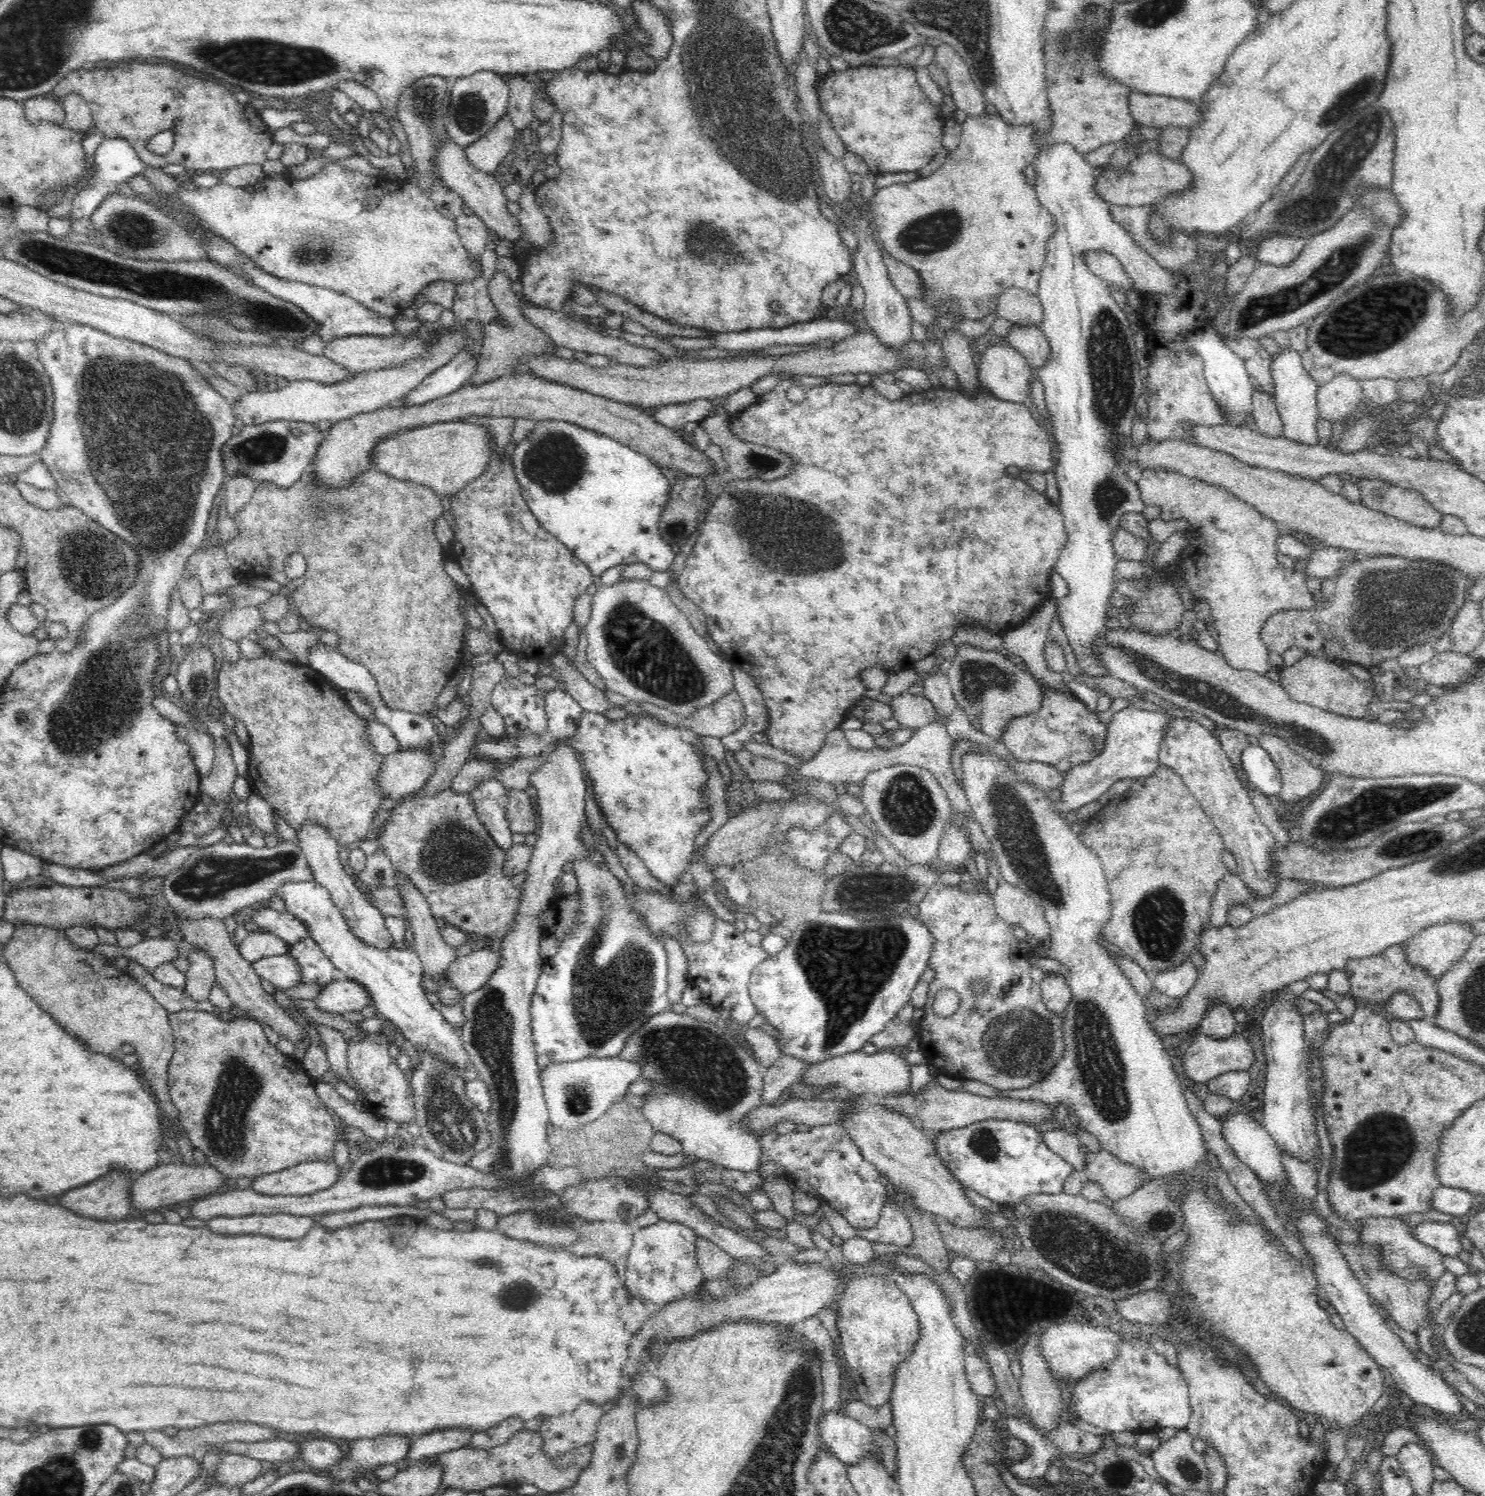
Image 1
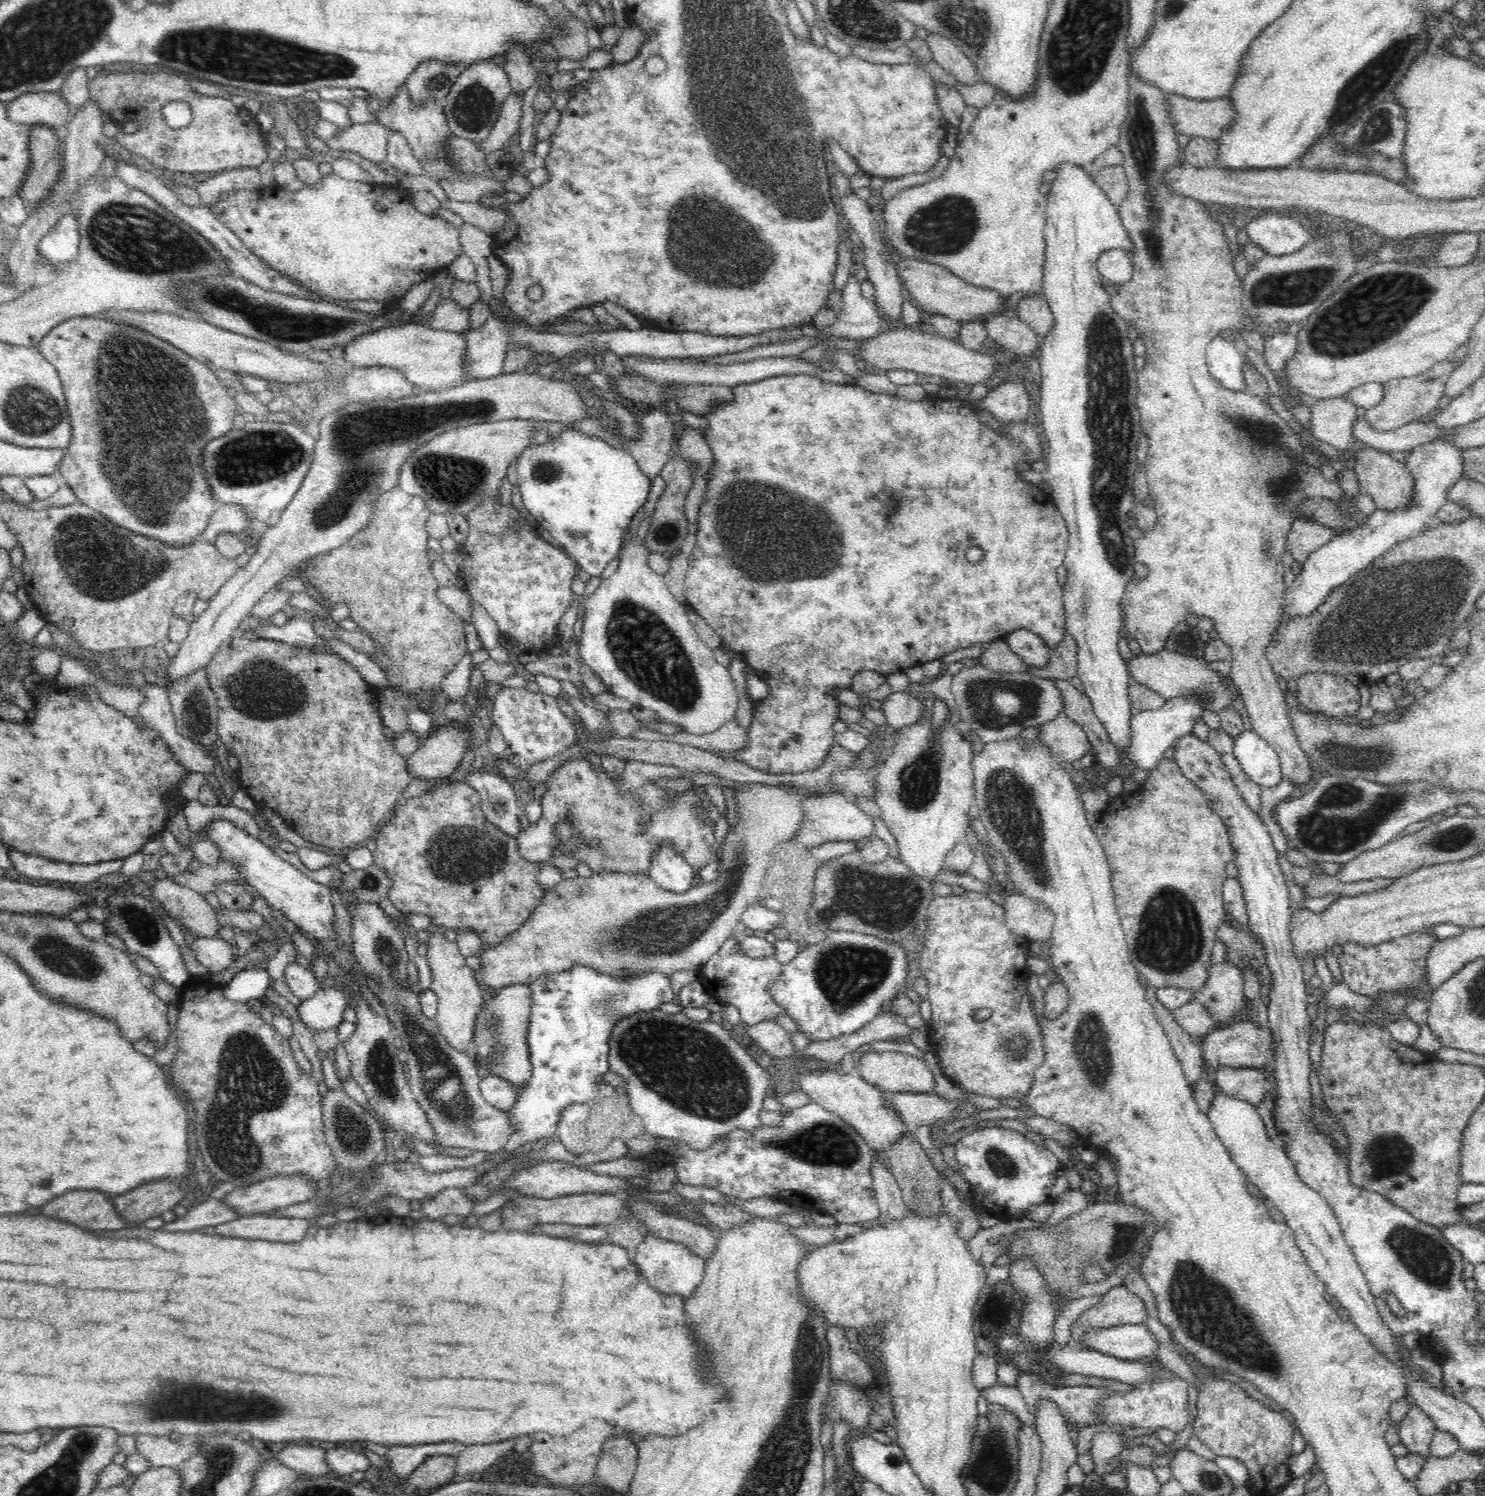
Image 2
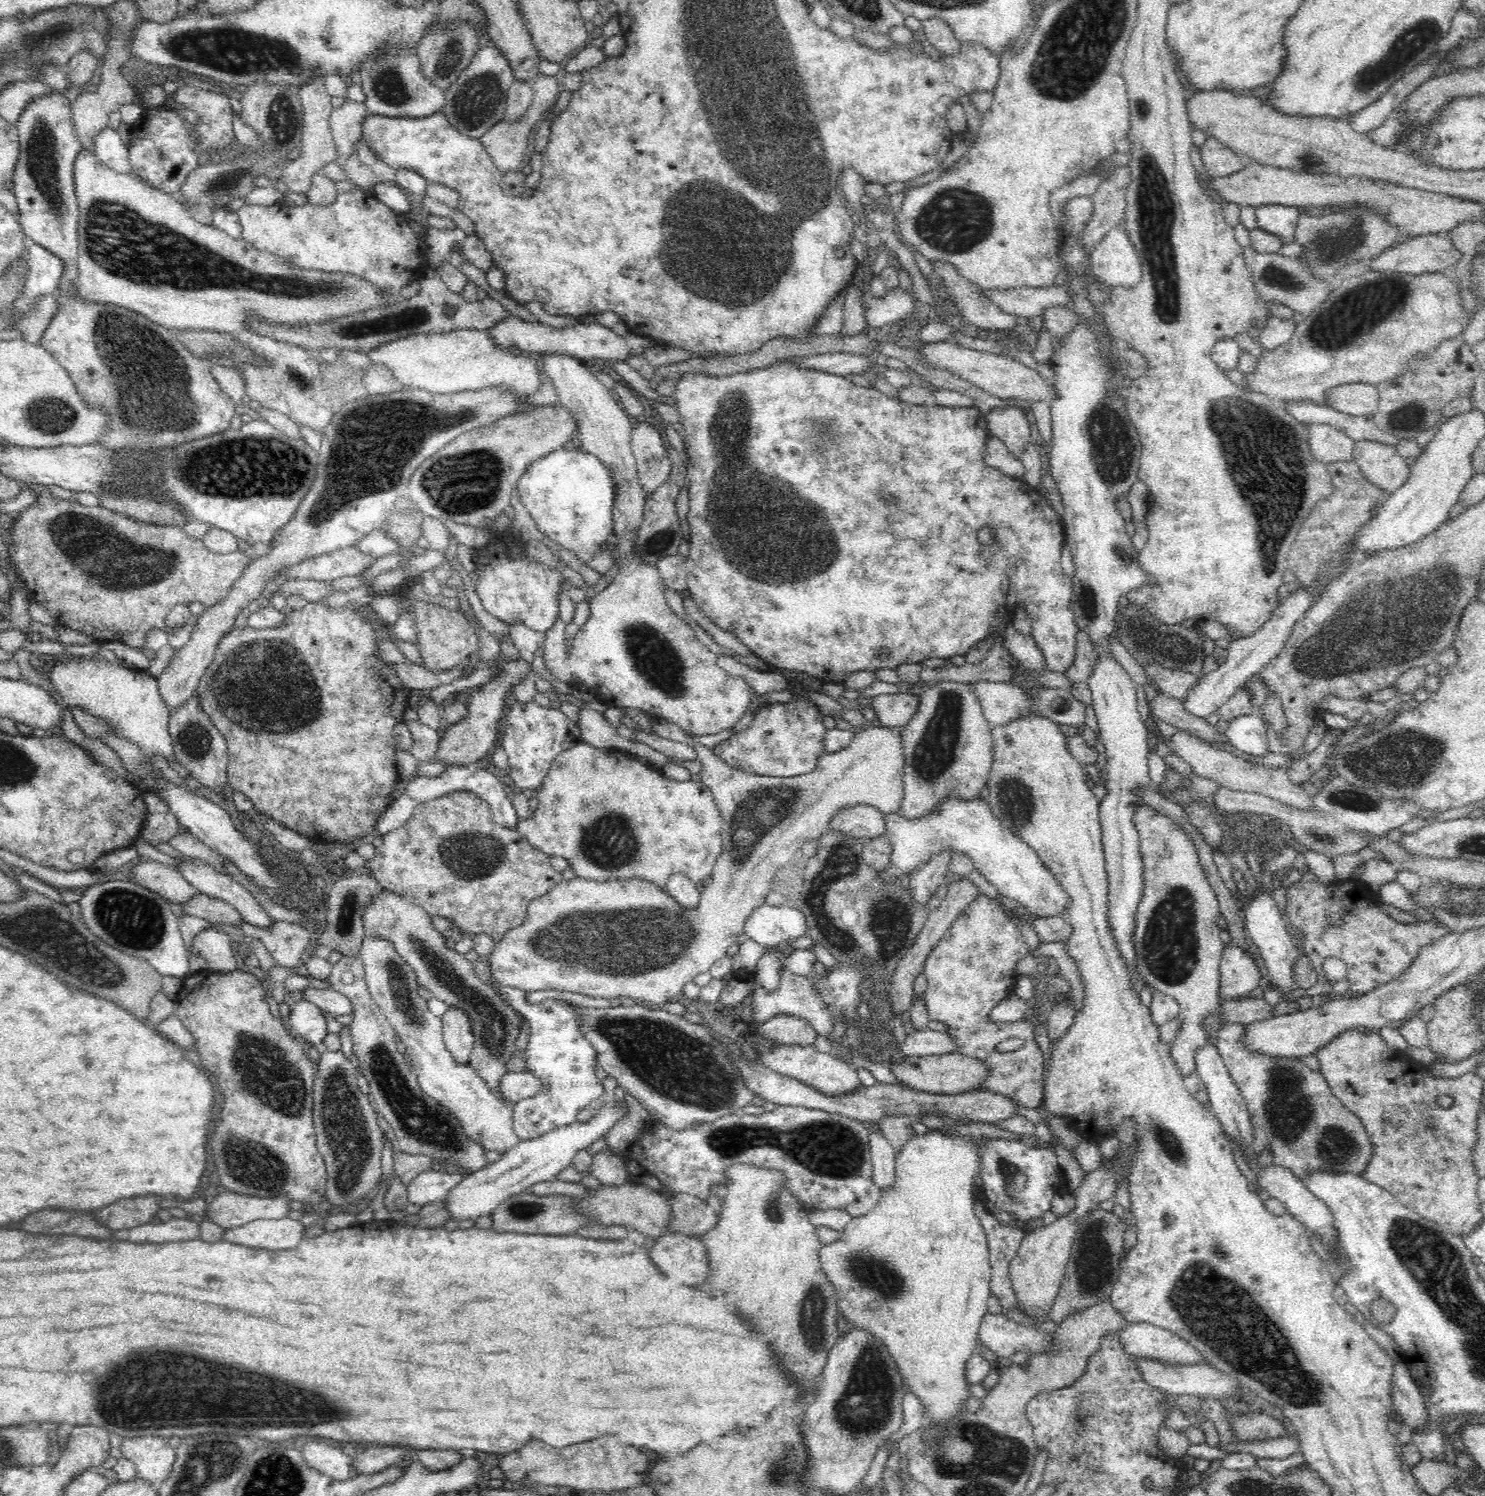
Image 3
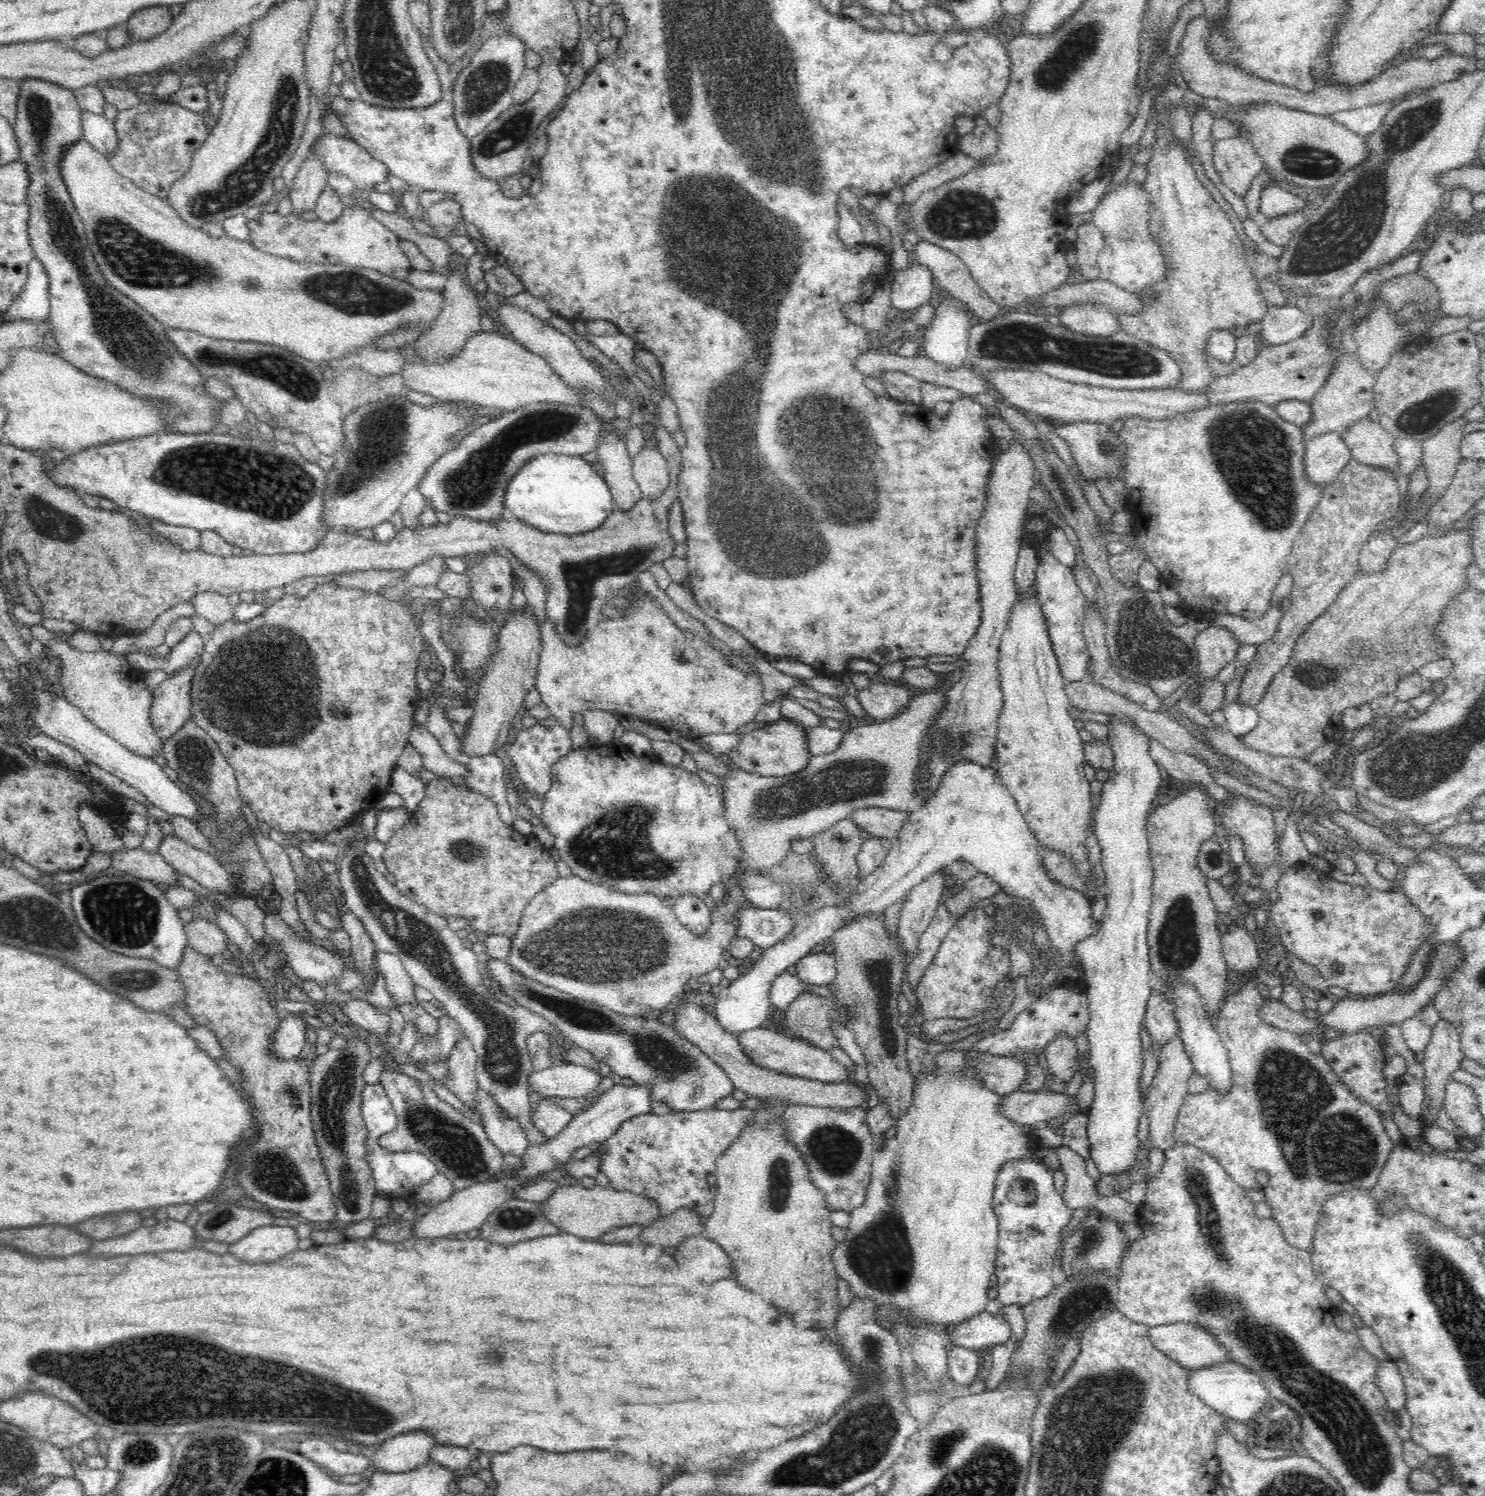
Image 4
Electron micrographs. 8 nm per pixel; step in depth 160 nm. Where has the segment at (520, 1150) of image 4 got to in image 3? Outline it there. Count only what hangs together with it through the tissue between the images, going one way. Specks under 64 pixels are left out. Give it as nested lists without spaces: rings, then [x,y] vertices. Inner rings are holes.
[[[365,936],[359,953],[368,990],[404,1043],[406,1057],[422,1091],[448,1107],[460,1121],[462,1132],[487,1151],[496,1150],[502,1155],[514,1148],[521,1140],[512,1127],[513,1108],[499,1100],[471,1064],[454,1061],[443,1039],[441,1019],[428,1009],[427,1000],[418,994],[417,974],[402,960],[393,943],[382,936]]]

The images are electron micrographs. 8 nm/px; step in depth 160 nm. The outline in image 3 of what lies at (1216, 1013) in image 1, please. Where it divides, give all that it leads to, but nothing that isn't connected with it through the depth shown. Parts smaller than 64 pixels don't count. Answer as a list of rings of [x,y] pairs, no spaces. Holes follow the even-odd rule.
[[[1231,941],[1223,948],[1220,961],[1220,1000],[1229,1001],[1236,998],[1247,998],[1249,992],[1258,988],[1260,982],[1260,967],[1250,951]]]

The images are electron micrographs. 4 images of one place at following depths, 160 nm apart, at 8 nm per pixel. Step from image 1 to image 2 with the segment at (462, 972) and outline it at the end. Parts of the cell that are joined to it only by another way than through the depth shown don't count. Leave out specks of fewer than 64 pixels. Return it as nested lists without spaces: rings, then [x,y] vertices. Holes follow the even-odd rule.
[[[743,784],[742,788],[736,788],[736,790],[726,791],[729,800],[736,802],[738,810],[736,812],[736,824],[734,827],[727,830],[726,836],[724,836],[724,844],[722,844],[722,861],[720,868],[718,868],[718,878],[712,882],[701,882],[696,888],[692,887],[688,892],[684,894],[678,894],[670,892],[660,888],[650,875],[642,874],[641,872],[610,872],[610,874],[595,874],[590,877],[575,877],[560,880],[552,889],[545,892],[545,895],[541,898],[540,904],[536,906],[536,910],[532,912],[532,916],[524,922],[524,925],[514,932],[511,932],[508,936],[505,936],[500,944],[493,945],[491,949],[488,949],[480,954],[482,966],[481,969],[474,974],[476,983],[478,980],[482,980],[487,986],[495,989],[496,991],[504,988],[504,986],[512,986],[512,984],[531,984],[544,974],[550,974],[550,972],[566,972],[570,970],[572,966],[581,964],[582,966],[590,966],[602,974],[613,976],[614,978],[634,978],[634,976],[642,976],[646,972],[659,972],[668,979],[676,970],[692,969],[699,971],[702,964],[708,962],[708,958],[714,956],[718,952],[720,946],[728,940],[729,936],[733,936],[736,926],[742,921],[744,912],[748,910],[752,904],[758,904],[761,898],[760,892],[762,892],[762,880],[766,870],[771,866],[775,856],[789,849],[788,843],[790,843],[797,835],[798,830],[802,828],[805,822],[805,813],[803,805],[807,799],[814,799],[815,794],[807,792],[807,790],[795,790],[795,788],[787,788],[786,786],[767,786],[766,784]]]

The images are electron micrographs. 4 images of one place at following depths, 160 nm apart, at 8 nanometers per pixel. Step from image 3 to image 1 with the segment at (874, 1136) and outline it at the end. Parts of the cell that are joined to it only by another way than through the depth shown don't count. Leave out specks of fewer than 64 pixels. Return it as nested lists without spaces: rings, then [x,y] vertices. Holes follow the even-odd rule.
[[[885,1198],[876,1226],[867,1230],[857,1230],[855,1236],[872,1243],[885,1242],[908,1246],[913,1244],[914,1233],[903,1207],[899,1206],[893,1199]]]

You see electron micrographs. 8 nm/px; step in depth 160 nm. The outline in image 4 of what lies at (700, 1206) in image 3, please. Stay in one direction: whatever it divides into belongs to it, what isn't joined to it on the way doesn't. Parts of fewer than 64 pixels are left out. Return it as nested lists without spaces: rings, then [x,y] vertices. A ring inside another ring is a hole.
[[[678,1208],[674,1214],[644,1227],[637,1238],[646,1244],[668,1249],[678,1246],[688,1236],[702,1236],[705,1222],[705,1218],[698,1216],[693,1210]]]

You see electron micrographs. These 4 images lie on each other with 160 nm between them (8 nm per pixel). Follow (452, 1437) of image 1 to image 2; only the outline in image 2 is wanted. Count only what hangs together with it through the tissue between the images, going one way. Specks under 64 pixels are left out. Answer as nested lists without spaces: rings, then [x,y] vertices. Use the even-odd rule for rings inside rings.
[[[436,1442],[436,1444],[414,1444],[412,1446],[389,1447],[384,1458],[388,1460],[388,1470],[380,1469],[380,1476],[396,1476],[399,1480],[408,1478],[426,1458],[434,1455],[455,1457],[466,1448],[461,1442]]]

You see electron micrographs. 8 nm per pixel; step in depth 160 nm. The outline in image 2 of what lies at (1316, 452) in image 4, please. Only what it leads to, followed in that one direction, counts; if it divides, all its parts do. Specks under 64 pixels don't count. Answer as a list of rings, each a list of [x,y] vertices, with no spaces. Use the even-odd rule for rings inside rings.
[[[1343,395],[1310,401],[1310,407],[1312,436],[1339,452],[1351,449],[1357,406]]]

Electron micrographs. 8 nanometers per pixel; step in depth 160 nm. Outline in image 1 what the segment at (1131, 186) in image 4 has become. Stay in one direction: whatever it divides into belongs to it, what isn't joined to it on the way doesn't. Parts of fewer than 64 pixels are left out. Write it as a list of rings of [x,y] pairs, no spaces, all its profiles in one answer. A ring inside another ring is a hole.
[[[1092,251],[1084,254],[1088,269],[1102,279],[1110,288],[1135,287],[1133,278],[1124,270],[1116,255],[1108,251]]]

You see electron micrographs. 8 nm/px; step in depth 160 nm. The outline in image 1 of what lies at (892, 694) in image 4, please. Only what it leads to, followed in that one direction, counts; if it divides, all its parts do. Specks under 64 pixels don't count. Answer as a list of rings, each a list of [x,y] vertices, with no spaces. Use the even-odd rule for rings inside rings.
[[[904,692],[893,696],[889,705],[893,710],[893,718],[902,728],[920,728],[931,723],[937,715],[934,705],[923,695]]]

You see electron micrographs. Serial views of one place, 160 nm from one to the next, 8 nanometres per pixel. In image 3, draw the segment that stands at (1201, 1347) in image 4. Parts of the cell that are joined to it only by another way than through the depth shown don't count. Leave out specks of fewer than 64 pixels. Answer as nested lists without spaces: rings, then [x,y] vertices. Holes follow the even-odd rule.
[[[1149,1323],[1127,1324],[1119,1334],[1124,1349],[1142,1359],[1174,1365],[1204,1362],[1202,1353],[1184,1338]]]

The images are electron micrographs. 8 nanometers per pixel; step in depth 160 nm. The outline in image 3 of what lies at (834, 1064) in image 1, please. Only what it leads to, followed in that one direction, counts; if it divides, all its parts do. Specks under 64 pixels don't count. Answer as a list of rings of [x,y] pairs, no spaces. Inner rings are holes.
[[[958,1051],[951,1054],[940,1054],[922,1057],[906,1057],[902,1064],[894,1064],[892,1058],[888,1058],[891,1071],[899,1079],[908,1084],[914,1091],[922,1091],[930,1094],[952,1095],[960,1092],[980,1091],[984,1080],[988,1080],[990,1071],[984,1062],[959,1054]]]

